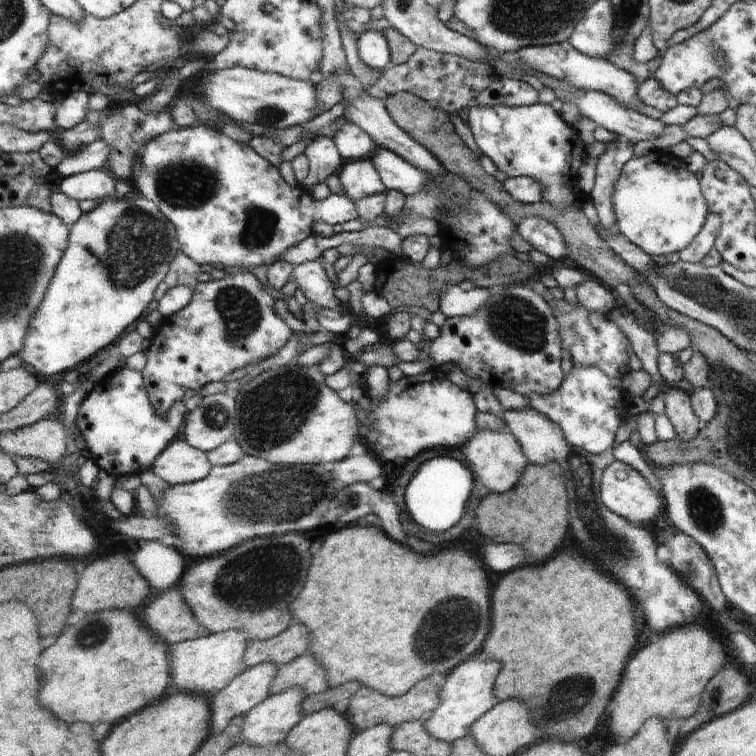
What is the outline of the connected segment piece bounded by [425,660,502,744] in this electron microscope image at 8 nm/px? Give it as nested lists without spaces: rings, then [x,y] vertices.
[[[470,660],[457,666],[452,674],[446,676],[447,680],[441,690],[441,706],[425,721],[427,731],[434,738],[451,744],[469,736],[471,727],[498,702],[495,683],[502,672],[500,668],[502,664],[496,660]]]

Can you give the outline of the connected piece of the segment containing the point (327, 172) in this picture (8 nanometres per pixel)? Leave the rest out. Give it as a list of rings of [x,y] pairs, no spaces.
[[[313,138],[304,153],[309,159],[309,177],[304,178],[304,182],[299,184],[306,186],[307,189],[312,185],[326,182],[328,176],[339,173],[344,165],[333,138]]]

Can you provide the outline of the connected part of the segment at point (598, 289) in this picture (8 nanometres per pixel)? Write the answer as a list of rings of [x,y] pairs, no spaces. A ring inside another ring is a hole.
[[[588,277],[588,280],[576,286],[576,290],[578,303],[584,306],[586,312],[608,314],[618,304],[615,293],[594,278]]]

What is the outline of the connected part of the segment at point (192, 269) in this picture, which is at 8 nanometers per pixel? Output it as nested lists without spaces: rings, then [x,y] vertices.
[[[182,252],[176,253],[169,263],[169,273],[166,274],[165,281],[157,287],[156,300],[160,301],[170,288],[174,288],[178,284],[184,284],[184,286],[194,289],[194,286],[198,283],[196,276],[200,272],[200,265],[194,262],[194,260],[191,260]]]

